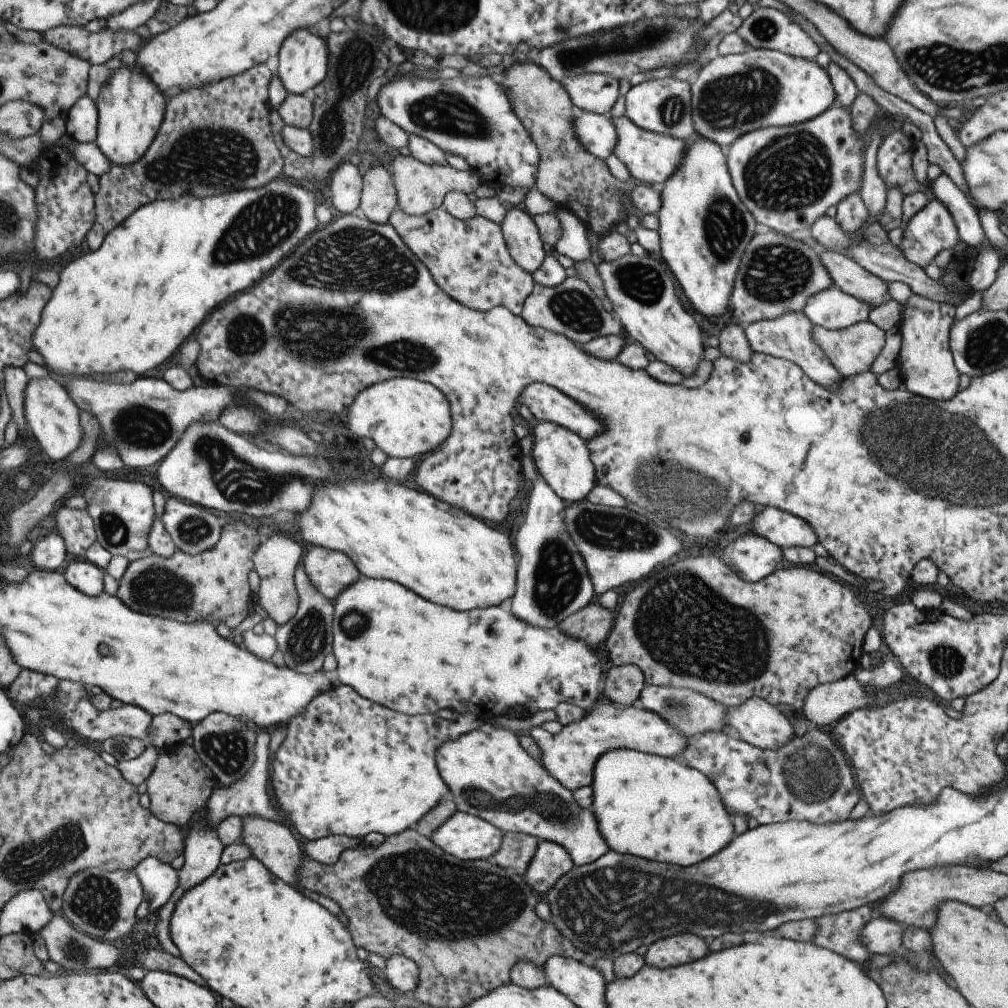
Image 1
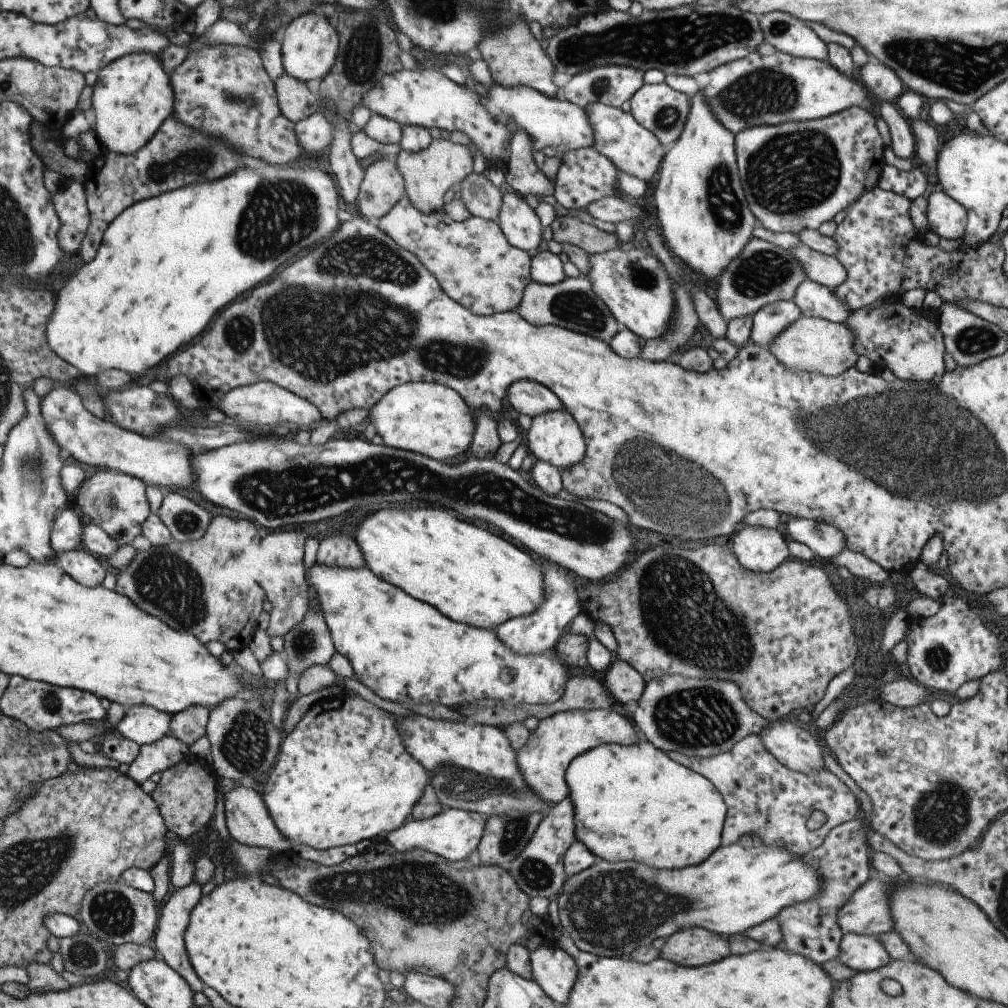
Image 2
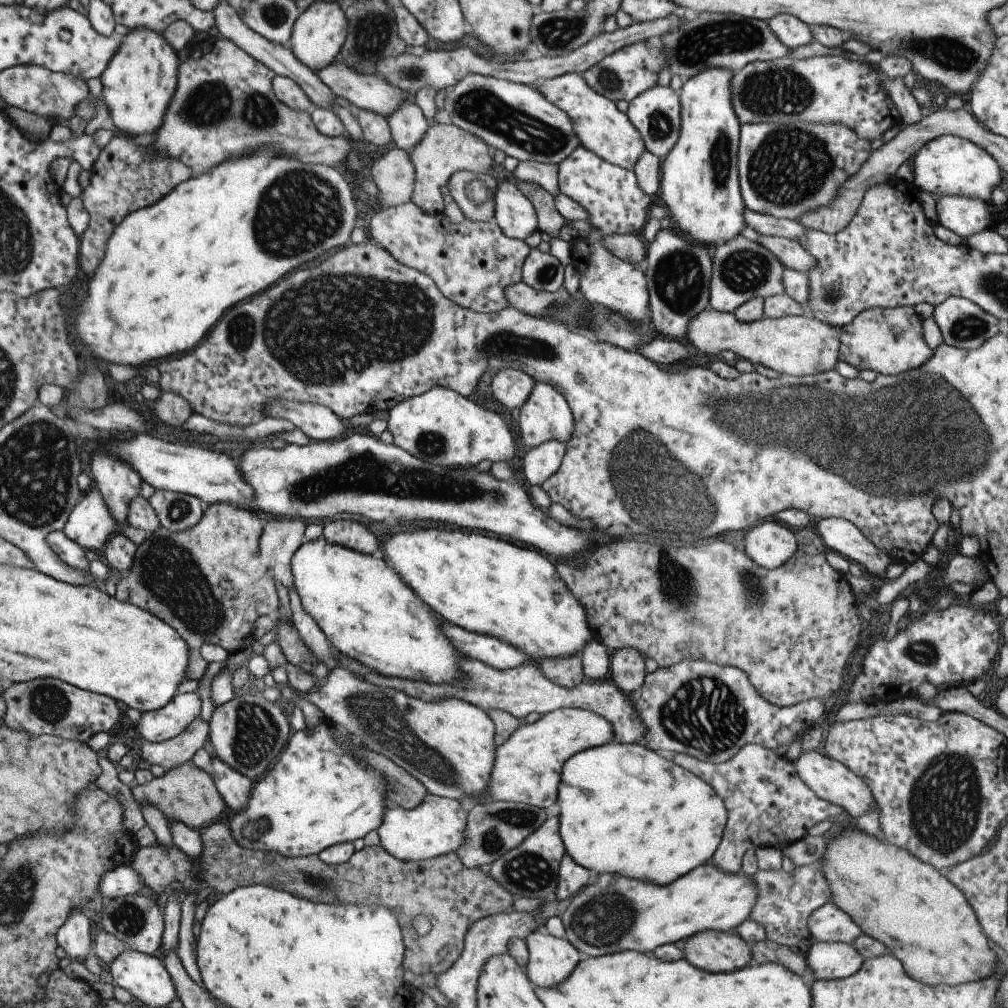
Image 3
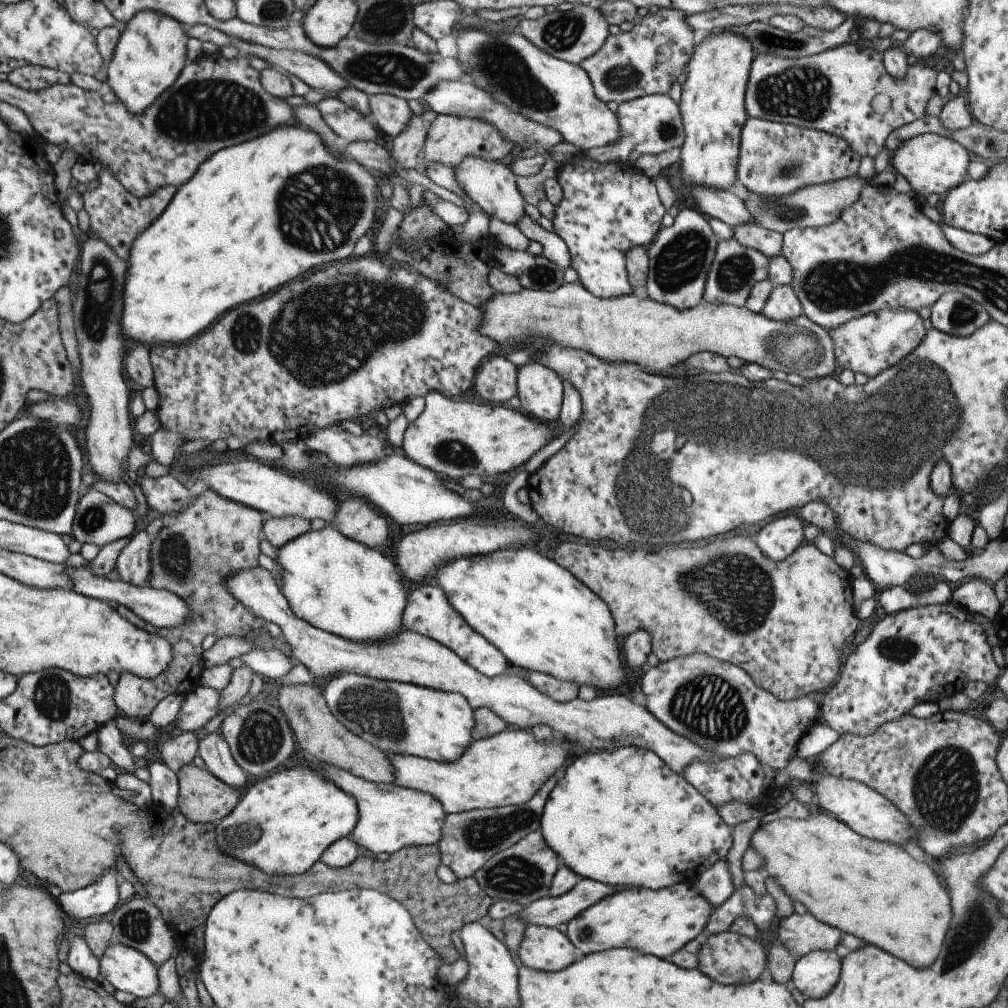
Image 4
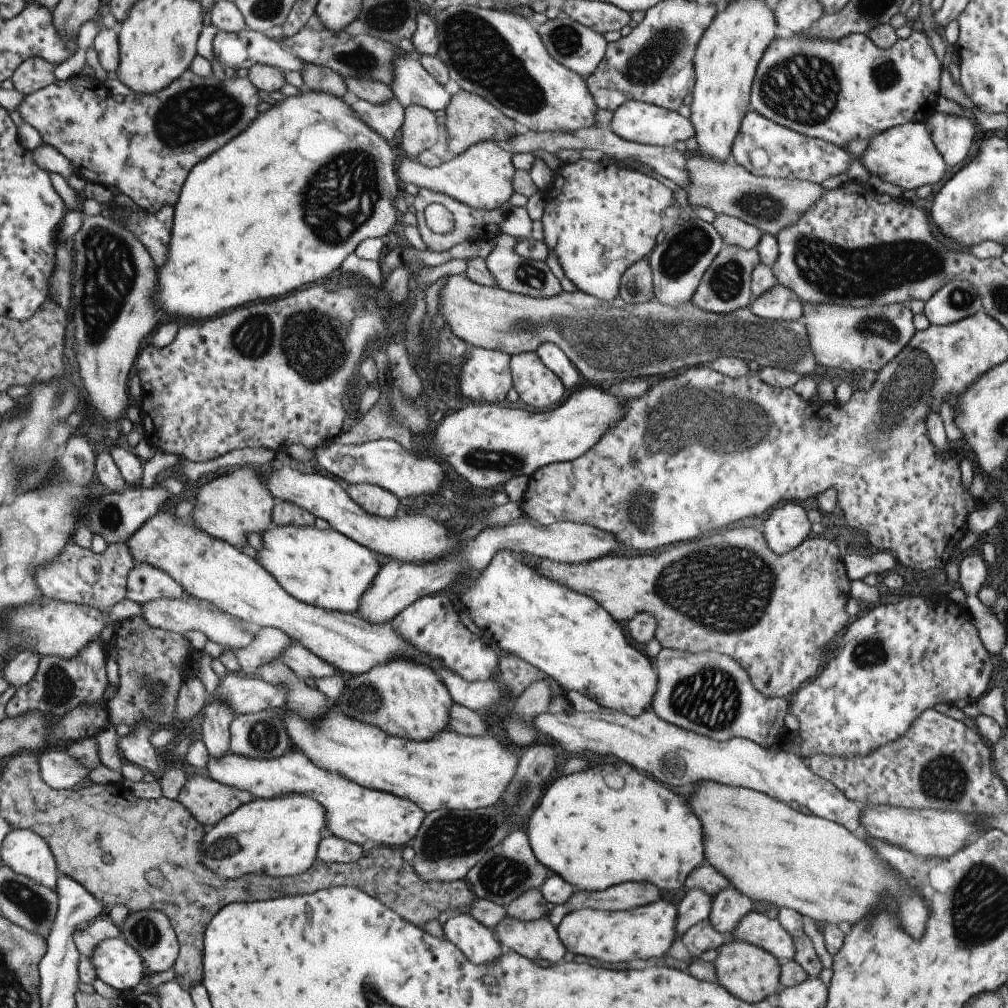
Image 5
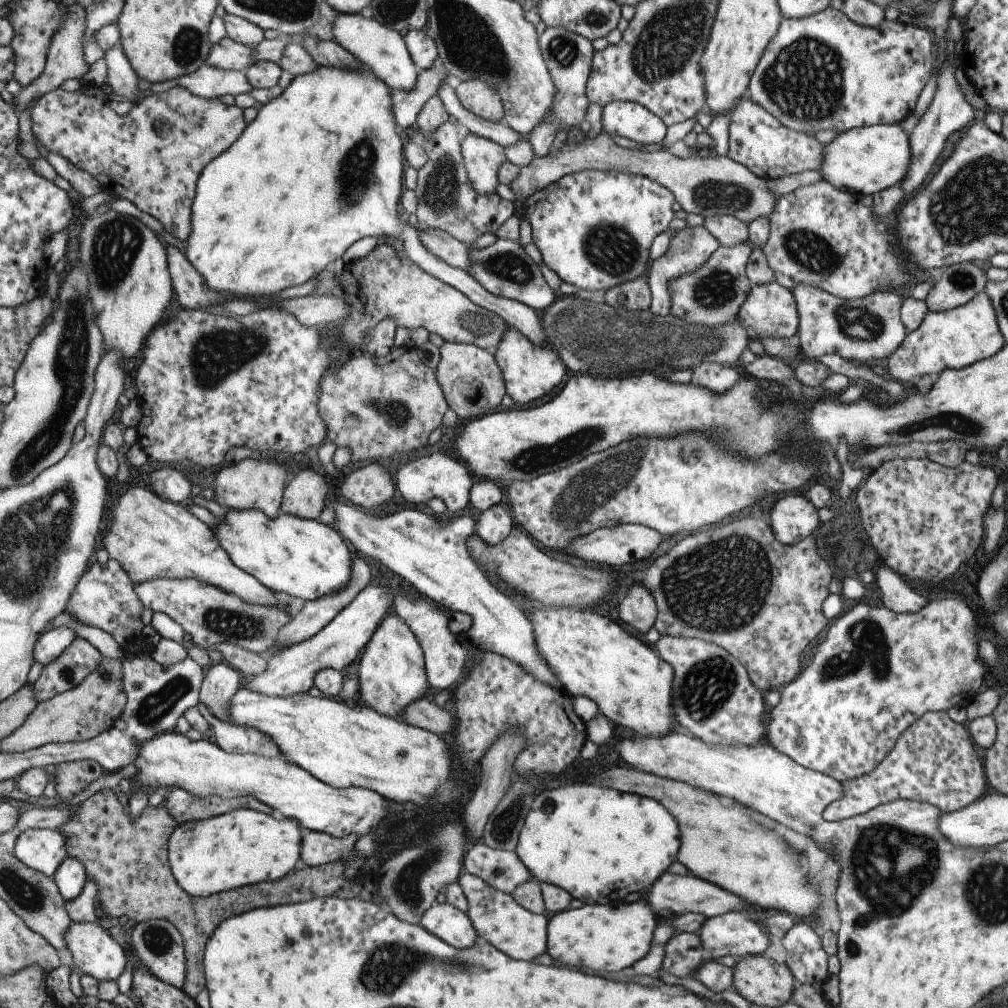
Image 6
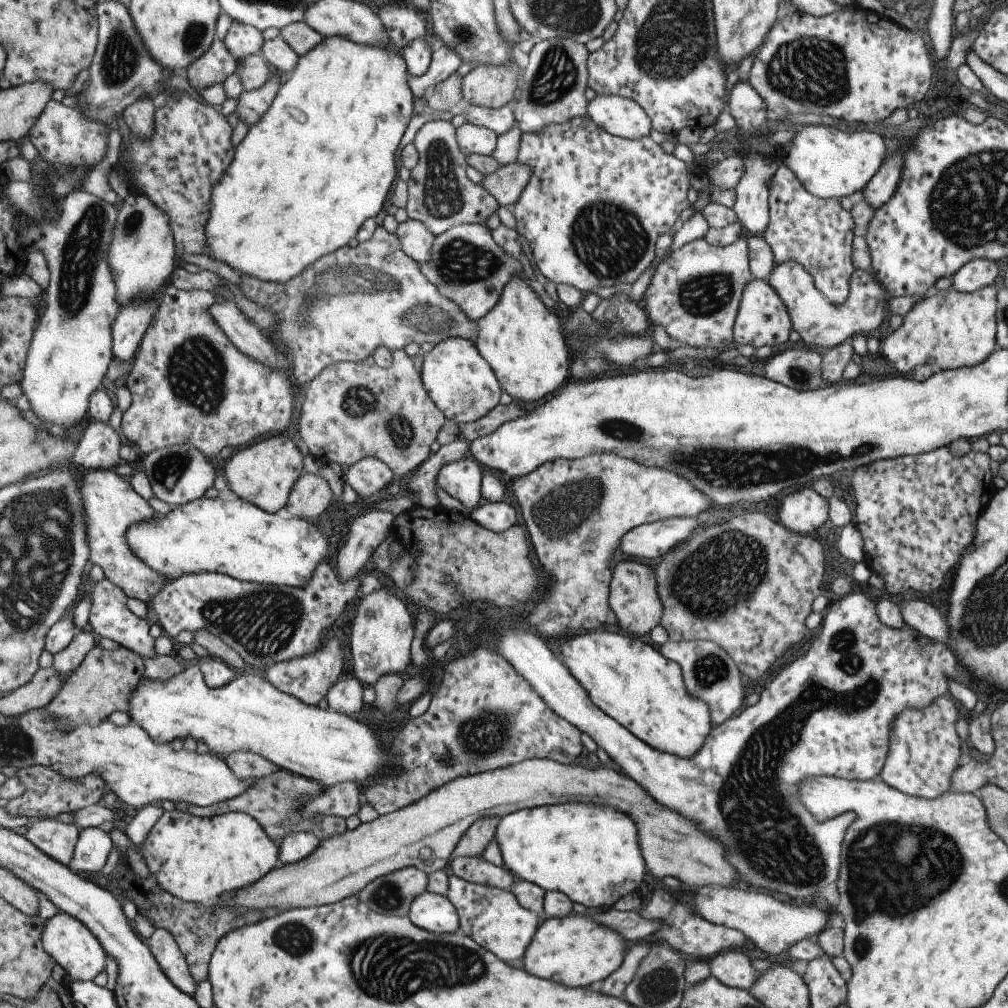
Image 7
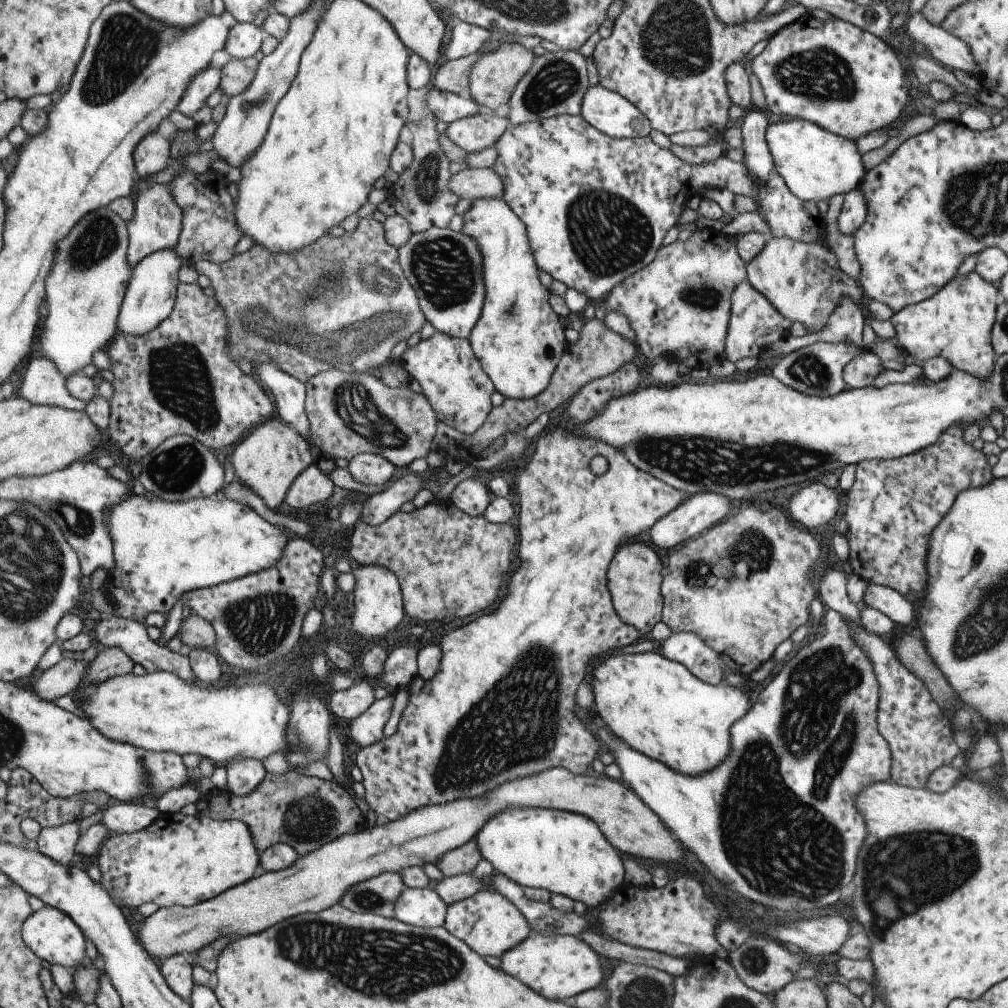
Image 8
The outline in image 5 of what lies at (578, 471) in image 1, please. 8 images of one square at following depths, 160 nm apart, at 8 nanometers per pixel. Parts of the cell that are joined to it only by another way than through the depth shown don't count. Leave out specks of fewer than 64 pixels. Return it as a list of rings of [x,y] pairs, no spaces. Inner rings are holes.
[[[535,351],[510,355],[509,370],[513,390],[531,408],[549,408],[567,394],[563,383],[537,358]]]

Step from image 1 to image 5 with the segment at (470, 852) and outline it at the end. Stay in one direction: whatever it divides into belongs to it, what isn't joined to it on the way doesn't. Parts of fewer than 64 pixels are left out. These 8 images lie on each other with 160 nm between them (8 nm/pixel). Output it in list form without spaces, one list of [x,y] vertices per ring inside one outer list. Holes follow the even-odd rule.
[[[297,750],[269,760],[241,756],[227,751],[218,757],[208,754],[202,774],[219,784],[248,792],[255,799],[272,799],[283,795],[303,795],[324,809],[324,828],[333,836],[361,845],[371,840],[378,846],[403,848],[418,831],[425,813],[408,800],[392,794],[366,789],[330,772],[321,772]]]

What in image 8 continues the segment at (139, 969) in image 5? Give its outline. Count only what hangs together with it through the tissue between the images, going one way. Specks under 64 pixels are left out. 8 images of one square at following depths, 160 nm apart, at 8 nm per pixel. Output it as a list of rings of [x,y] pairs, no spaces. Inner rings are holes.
[[[44,905],[34,913],[29,913],[21,923],[20,933],[25,946],[30,948],[40,960],[59,964],[68,971],[85,962],[81,929],[65,913],[56,908]]]

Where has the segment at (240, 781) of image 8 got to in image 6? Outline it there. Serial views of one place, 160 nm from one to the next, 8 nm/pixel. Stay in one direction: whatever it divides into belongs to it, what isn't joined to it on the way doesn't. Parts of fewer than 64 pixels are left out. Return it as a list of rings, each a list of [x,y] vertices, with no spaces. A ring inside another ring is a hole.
[[[198,702],[196,707],[210,726],[210,739],[226,753],[257,755],[270,759],[279,756],[277,745],[262,732],[251,727],[239,727],[224,723],[213,717],[201,702]]]

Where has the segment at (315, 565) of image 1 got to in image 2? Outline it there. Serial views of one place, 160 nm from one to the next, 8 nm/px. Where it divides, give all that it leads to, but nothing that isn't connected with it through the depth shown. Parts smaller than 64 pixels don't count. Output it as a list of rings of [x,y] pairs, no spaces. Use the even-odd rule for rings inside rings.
[[[336,533],[320,541],[316,550],[316,560],[324,565],[335,565],[348,569],[365,565],[356,540],[344,533]]]

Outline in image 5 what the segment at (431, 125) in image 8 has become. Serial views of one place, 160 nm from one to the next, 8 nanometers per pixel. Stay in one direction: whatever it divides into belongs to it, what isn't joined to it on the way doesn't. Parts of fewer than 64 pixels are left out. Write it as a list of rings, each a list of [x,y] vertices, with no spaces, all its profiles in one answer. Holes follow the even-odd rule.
[[[419,187],[417,195],[414,196],[413,204],[411,209],[413,210],[414,215],[416,216],[416,227],[420,234],[423,244],[425,244],[426,249],[429,251],[439,252],[441,250],[449,250],[451,246],[455,244],[461,244],[467,241],[487,241],[493,239],[497,236],[500,230],[500,223],[506,219],[506,214],[508,211],[507,206],[492,208],[491,210],[487,209],[476,209],[462,202],[459,202],[457,199],[447,196],[445,193],[440,193],[439,191],[429,190],[428,188]],[[429,204],[441,204],[451,212],[453,217],[453,230],[445,234],[436,234],[433,233],[426,225],[423,219],[423,209]]]

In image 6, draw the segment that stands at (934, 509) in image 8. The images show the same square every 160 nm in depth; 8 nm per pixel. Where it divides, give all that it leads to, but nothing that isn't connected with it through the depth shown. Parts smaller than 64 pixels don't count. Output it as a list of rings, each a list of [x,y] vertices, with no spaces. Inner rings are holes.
[[[895,457],[893,460],[888,460],[879,464],[879,466],[870,472],[869,476],[870,477],[864,480],[863,484],[858,485],[859,490],[856,493],[856,503],[859,516],[861,516],[863,530],[865,534],[867,534],[868,542],[871,543],[871,546],[877,551],[879,565],[885,565],[887,568],[890,568],[897,576],[907,582],[907,584],[913,586],[919,582],[920,584],[926,583],[929,585],[949,578],[957,568],[959,568],[965,560],[968,561],[975,552],[977,552],[979,546],[981,546],[984,538],[981,520],[985,510],[991,506],[991,494],[993,494],[993,488],[995,488],[995,483],[998,478],[989,466],[962,461],[954,468],[948,468],[928,459]]]

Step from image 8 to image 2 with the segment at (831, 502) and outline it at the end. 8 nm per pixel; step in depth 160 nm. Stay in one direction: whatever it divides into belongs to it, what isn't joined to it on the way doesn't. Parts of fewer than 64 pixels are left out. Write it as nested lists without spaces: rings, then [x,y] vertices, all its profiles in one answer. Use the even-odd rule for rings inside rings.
[[[741,528],[732,540],[731,549],[737,562],[756,573],[768,573],[790,558],[787,540],[777,529]]]

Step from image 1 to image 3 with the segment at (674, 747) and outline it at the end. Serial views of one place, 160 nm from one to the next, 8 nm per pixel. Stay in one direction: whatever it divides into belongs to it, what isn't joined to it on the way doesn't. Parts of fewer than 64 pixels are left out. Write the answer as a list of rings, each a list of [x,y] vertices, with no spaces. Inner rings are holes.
[[[562,708],[540,716],[533,723],[521,724],[501,743],[494,748],[494,759],[488,783],[476,799],[470,798],[470,806],[493,802],[525,803],[540,809],[549,808],[557,802],[557,788],[560,782],[558,775],[563,763],[582,750],[593,748],[612,740],[610,724],[600,716],[583,709]]]

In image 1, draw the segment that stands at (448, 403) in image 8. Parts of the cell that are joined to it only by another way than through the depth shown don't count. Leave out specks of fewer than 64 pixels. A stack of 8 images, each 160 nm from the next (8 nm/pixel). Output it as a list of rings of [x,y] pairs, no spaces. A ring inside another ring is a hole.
[[[529,383],[518,396],[537,420],[549,421],[568,428],[584,441],[602,431],[604,425],[556,388],[545,383]]]

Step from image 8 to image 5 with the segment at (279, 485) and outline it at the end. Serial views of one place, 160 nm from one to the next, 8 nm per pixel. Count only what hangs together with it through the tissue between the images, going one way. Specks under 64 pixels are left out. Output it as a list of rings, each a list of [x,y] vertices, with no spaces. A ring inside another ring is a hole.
[[[241,466],[233,472],[221,473],[217,478],[205,482],[195,496],[191,520],[207,534],[221,539],[231,546],[240,548],[247,543],[246,532],[262,533],[273,524],[271,511],[274,496],[262,483],[265,474],[260,471]]]

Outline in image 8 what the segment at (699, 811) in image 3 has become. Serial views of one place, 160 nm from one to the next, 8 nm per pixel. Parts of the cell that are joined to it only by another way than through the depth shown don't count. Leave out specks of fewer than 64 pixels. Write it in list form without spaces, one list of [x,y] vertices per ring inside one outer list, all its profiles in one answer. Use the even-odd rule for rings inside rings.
[[[541,807],[503,809],[474,832],[473,840],[495,873],[521,887],[545,889],[572,901],[579,900],[586,907],[597,906],[624,882],[624,866],[618,852],[592,820],[569,811]]]

